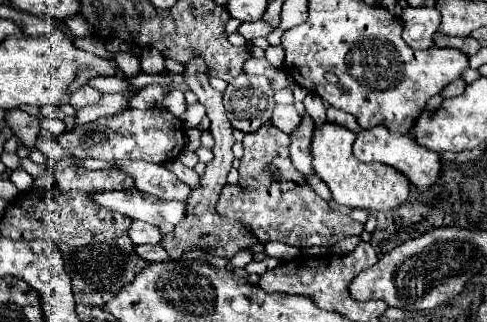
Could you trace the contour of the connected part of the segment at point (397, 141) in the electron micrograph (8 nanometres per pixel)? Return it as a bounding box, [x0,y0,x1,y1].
[353,127,441,191]

